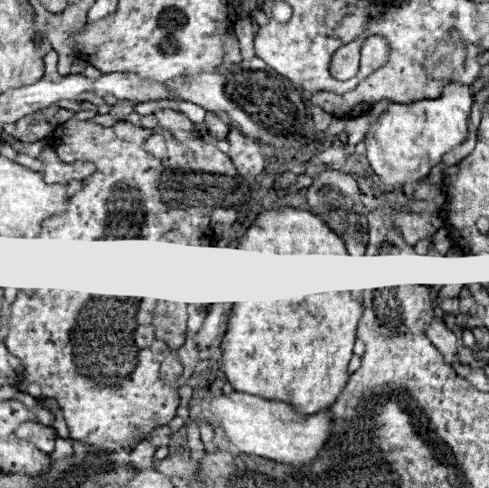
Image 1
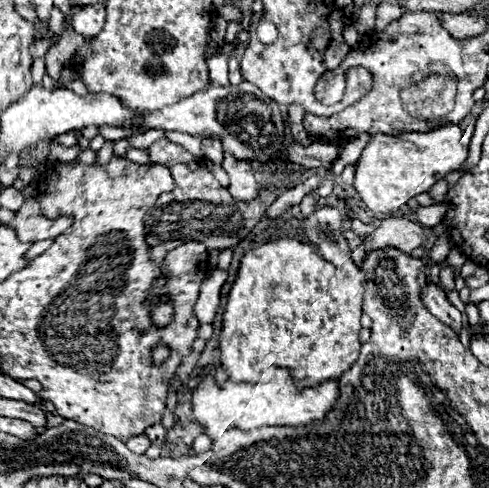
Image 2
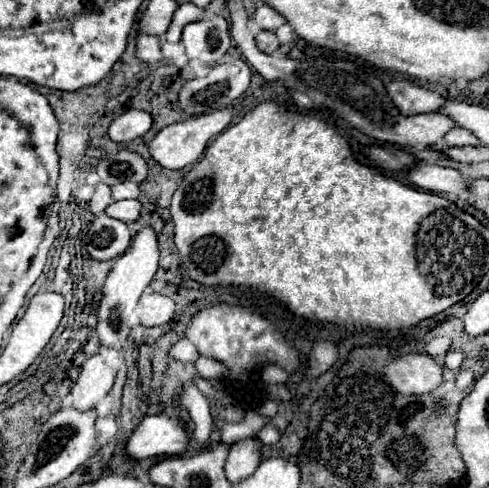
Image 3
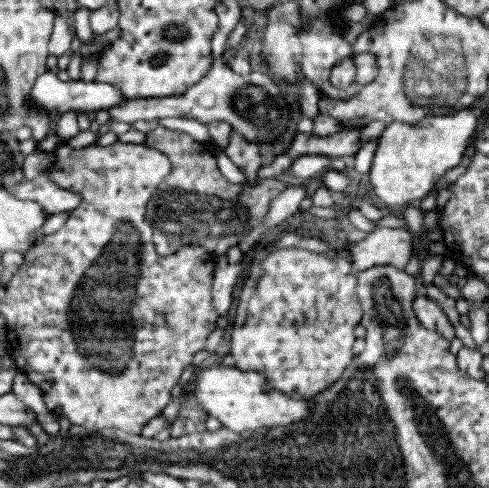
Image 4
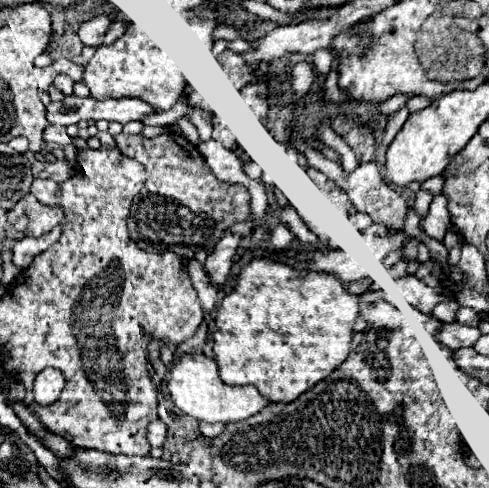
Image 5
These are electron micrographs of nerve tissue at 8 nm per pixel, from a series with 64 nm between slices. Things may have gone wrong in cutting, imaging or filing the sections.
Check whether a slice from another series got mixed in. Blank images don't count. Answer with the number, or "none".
3

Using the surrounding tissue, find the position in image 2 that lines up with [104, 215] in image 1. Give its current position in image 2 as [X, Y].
[79, 266]

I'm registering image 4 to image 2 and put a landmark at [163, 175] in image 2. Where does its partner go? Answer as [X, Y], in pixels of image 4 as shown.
[165, 160]

